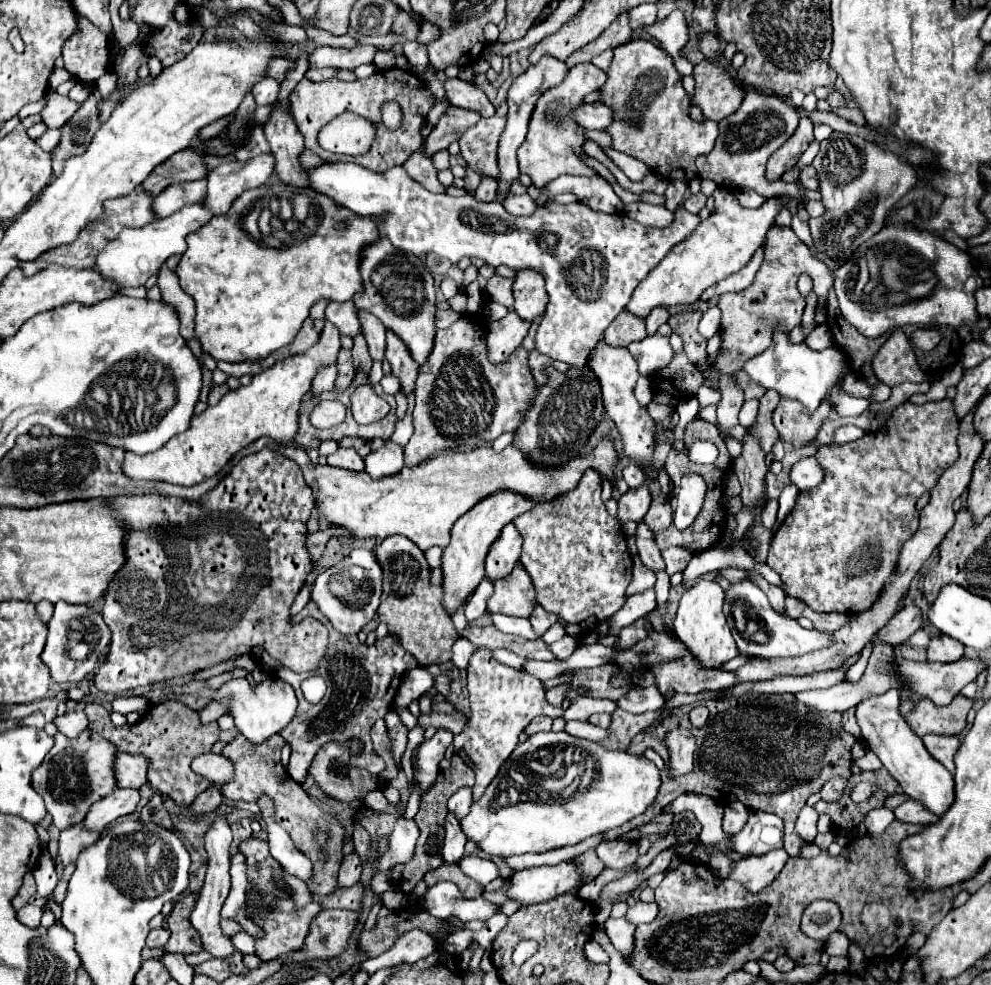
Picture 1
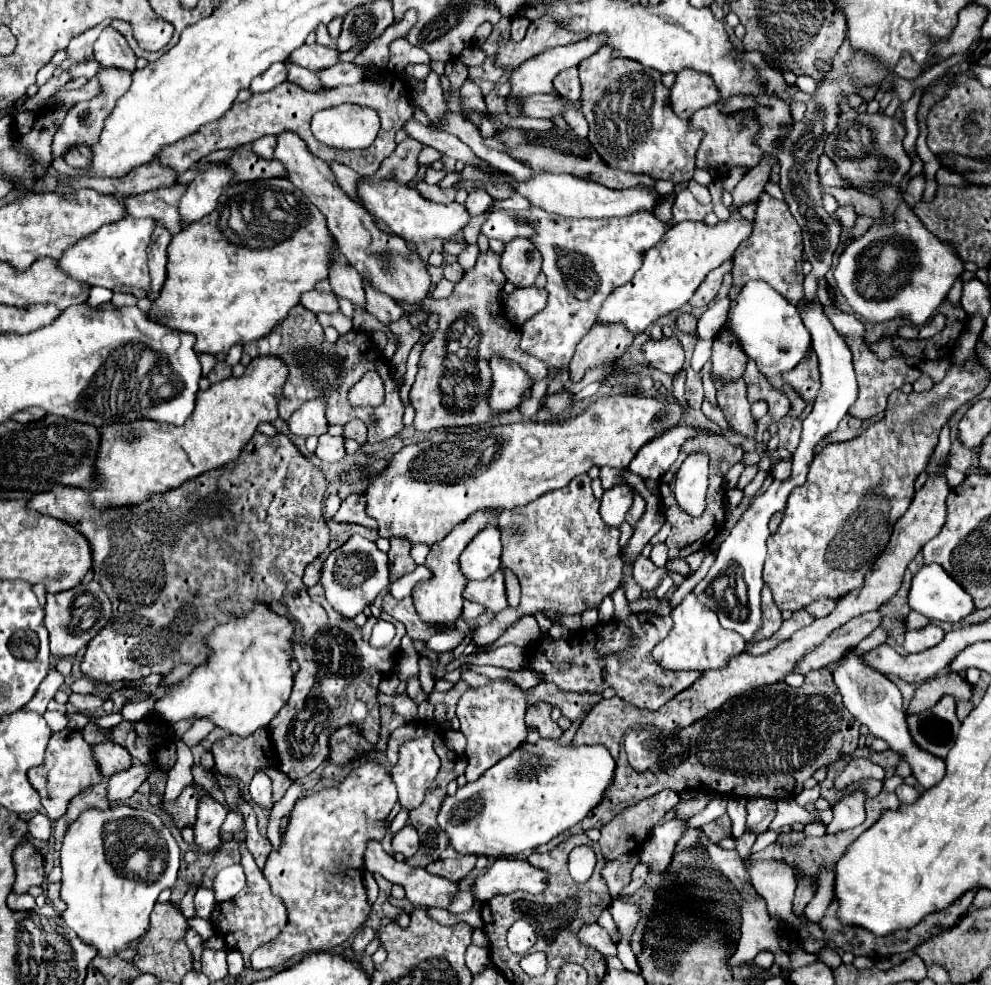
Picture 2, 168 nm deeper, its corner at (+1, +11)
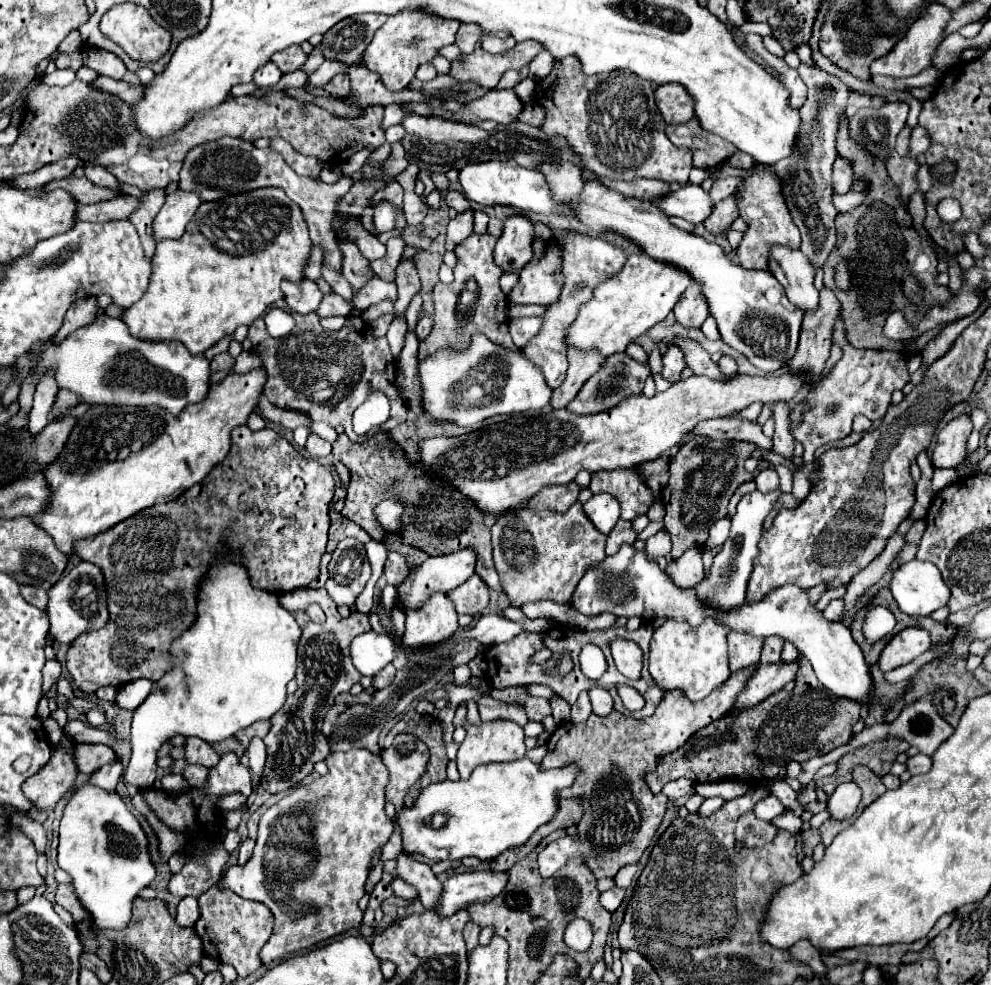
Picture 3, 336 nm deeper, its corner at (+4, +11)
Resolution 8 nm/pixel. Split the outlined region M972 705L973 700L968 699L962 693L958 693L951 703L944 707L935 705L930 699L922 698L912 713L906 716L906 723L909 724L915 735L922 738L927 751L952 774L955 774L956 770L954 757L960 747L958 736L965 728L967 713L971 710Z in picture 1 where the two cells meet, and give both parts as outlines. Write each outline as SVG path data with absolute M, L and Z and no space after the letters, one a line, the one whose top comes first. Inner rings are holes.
M958 693L951 703L940 707L930 699L922 698L912 713L906 716L906 723L920 738L925 735L959 736L965 728L967 713L973 700Z
M925 735L922 736L923 744L937 761L949 771L955 774L956 766L954 757L960 747L958 736Z

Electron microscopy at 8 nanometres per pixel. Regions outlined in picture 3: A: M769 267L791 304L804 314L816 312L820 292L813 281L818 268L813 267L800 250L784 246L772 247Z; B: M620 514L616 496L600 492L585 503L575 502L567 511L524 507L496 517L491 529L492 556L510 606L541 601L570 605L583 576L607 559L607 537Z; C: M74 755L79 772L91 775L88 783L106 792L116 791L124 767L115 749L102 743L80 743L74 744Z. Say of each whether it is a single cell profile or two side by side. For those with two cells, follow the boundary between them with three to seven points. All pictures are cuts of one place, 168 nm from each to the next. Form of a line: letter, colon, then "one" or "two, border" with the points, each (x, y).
A: one
B: two, border (583, 503), (582, 508), (588, 519), (602, 533), (607, 535)
C: two, border (117, 759), (102, 765), (90, 774)

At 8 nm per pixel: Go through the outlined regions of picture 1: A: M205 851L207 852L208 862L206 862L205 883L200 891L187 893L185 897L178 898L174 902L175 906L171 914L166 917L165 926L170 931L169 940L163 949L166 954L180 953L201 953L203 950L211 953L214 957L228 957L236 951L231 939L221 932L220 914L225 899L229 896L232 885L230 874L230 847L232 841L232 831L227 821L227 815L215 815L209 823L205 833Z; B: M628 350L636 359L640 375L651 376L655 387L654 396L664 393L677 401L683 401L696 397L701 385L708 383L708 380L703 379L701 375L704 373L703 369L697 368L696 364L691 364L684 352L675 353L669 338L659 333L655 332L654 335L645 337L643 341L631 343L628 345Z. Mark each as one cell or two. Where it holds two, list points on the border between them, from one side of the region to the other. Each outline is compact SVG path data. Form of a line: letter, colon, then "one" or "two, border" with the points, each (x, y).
A: two, border (200, 891), (189, 918), (191, 925), (199, 934), (204, 949)
B: two, border (675, 353), (665, 366), (659, 367), (651, 376)

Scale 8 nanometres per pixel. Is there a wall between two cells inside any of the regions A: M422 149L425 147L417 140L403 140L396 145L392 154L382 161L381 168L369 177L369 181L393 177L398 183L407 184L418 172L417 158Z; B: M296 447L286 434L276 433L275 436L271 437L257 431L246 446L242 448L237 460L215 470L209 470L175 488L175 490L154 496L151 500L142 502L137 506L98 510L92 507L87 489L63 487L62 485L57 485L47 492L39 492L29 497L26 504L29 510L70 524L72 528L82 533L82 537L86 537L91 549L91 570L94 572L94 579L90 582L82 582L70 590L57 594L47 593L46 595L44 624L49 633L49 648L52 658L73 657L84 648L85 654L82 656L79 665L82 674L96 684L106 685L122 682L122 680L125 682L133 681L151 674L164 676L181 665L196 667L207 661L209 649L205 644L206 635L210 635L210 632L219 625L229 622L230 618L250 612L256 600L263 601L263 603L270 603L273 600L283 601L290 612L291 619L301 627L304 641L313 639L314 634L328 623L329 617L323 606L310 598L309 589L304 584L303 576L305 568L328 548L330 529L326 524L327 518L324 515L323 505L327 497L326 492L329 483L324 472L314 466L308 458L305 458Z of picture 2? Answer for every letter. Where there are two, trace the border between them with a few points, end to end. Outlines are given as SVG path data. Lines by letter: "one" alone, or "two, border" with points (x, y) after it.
A: one
B: two, border (94, 579), (106, 594), (111, 611), (105, 624), (84, 648)

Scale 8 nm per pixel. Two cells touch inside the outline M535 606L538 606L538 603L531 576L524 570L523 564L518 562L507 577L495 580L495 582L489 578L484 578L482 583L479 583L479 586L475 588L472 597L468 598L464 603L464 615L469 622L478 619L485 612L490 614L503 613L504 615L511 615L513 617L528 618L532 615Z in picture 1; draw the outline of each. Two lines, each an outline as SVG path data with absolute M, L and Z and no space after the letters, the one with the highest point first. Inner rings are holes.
M518 562L507 577L495 580L494 592L487 601L487 613L528 618L535 606L538 603L531 576Z
M484 578L482 583L475 588L472 597L464 603L464 615L467 621L473 622L487 612L487 601L494 592L494 582L489 578Z

